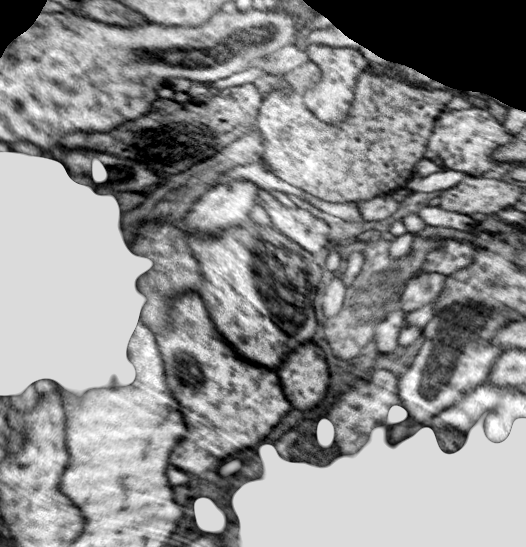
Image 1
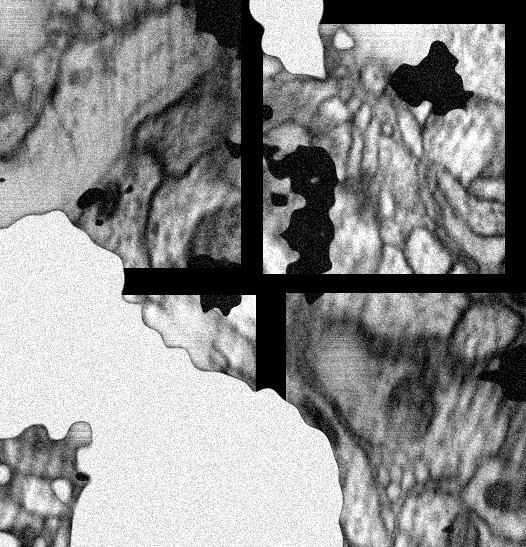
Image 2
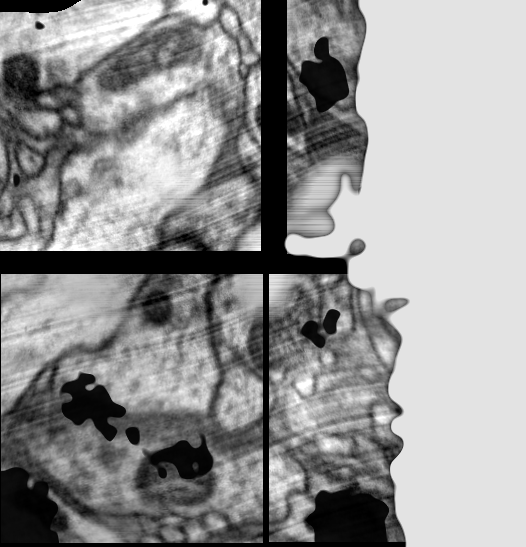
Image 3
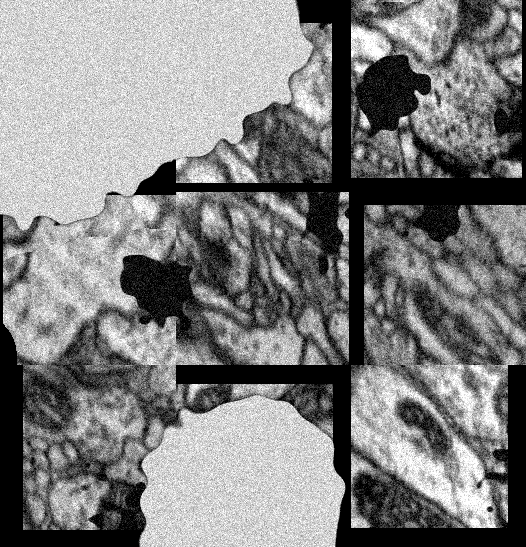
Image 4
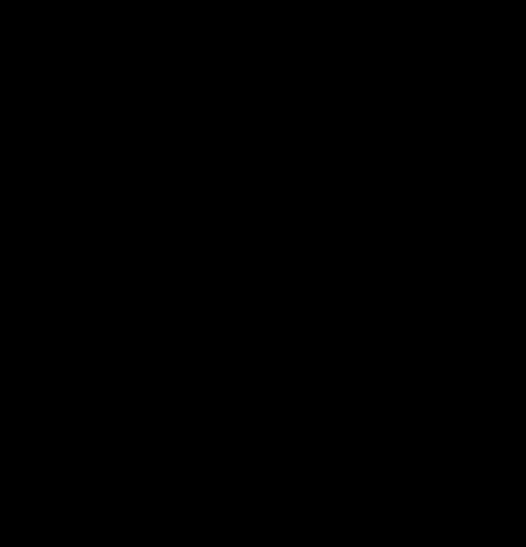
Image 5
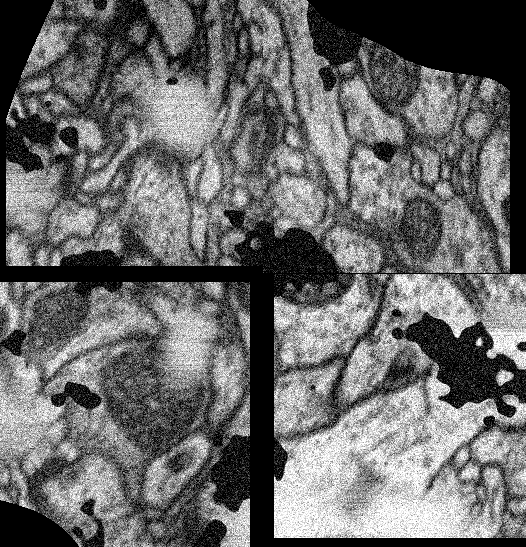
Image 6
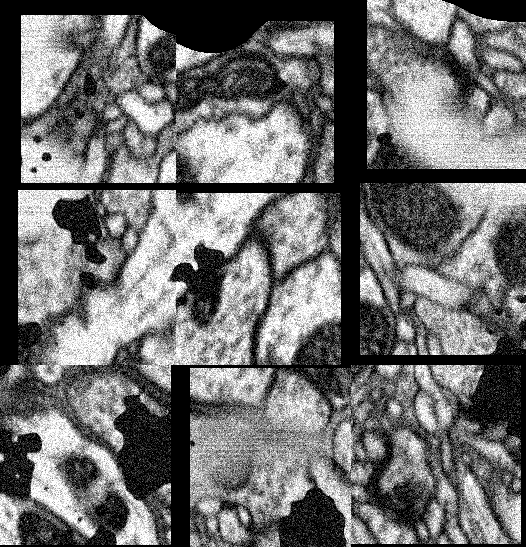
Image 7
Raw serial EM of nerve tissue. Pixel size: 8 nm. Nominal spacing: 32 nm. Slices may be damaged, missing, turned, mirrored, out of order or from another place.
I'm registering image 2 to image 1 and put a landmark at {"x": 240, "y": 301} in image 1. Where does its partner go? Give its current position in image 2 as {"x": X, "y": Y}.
{"x": 178, "y": 213}

